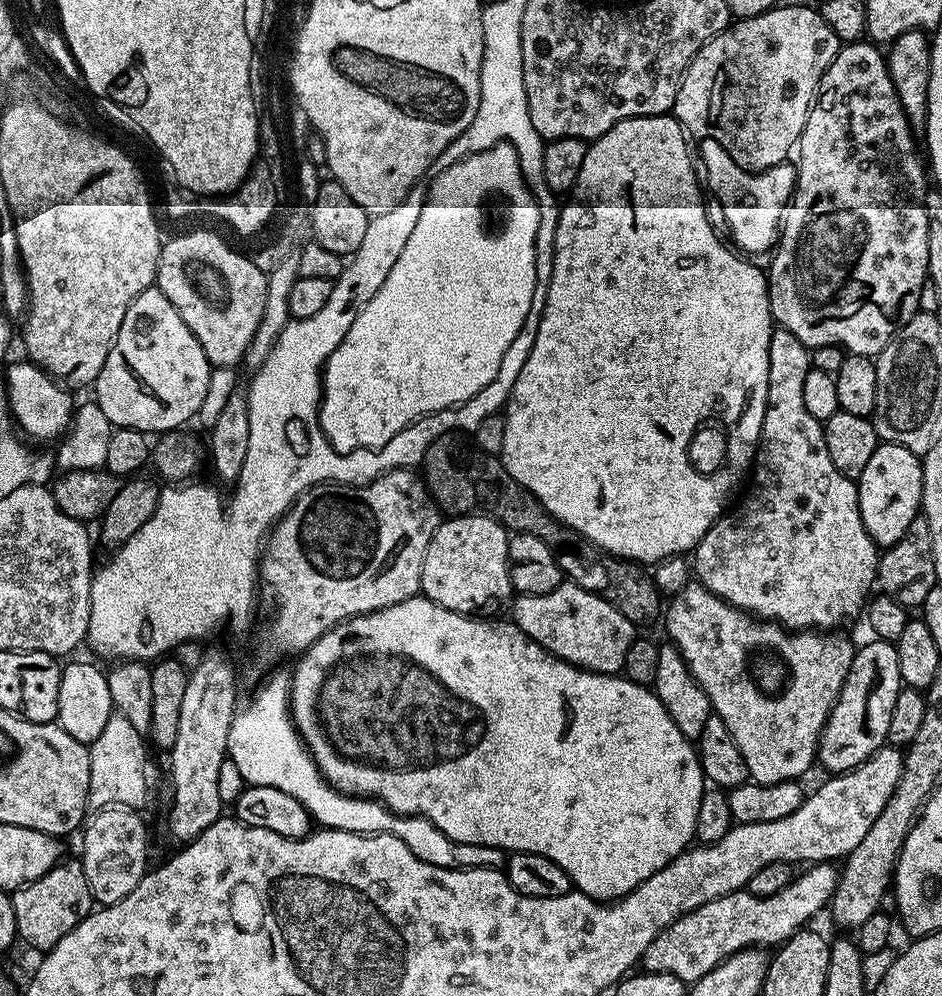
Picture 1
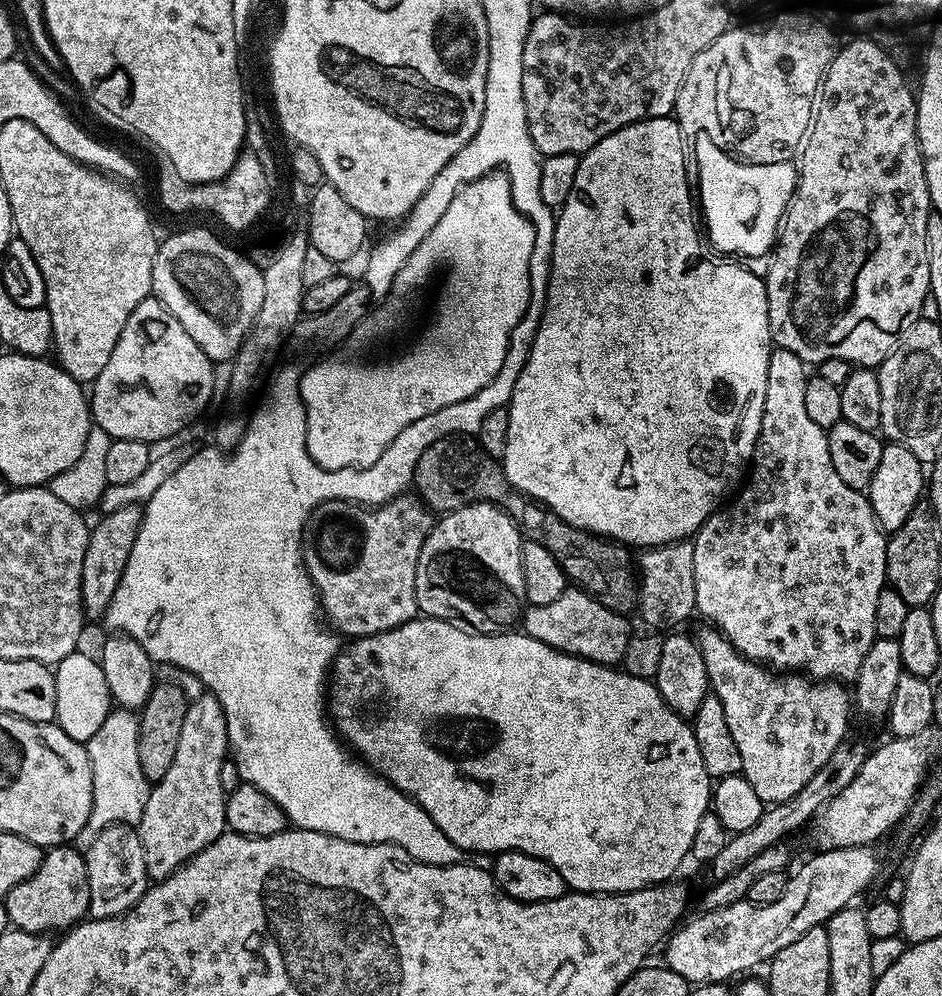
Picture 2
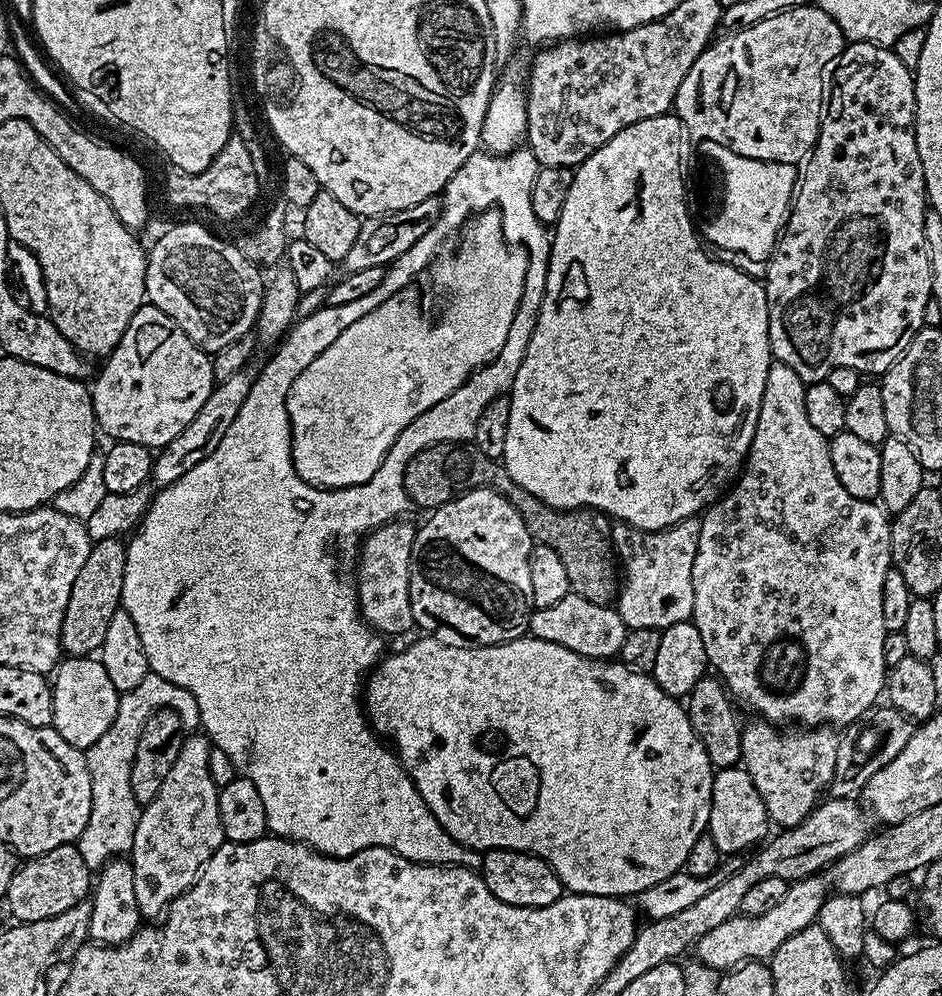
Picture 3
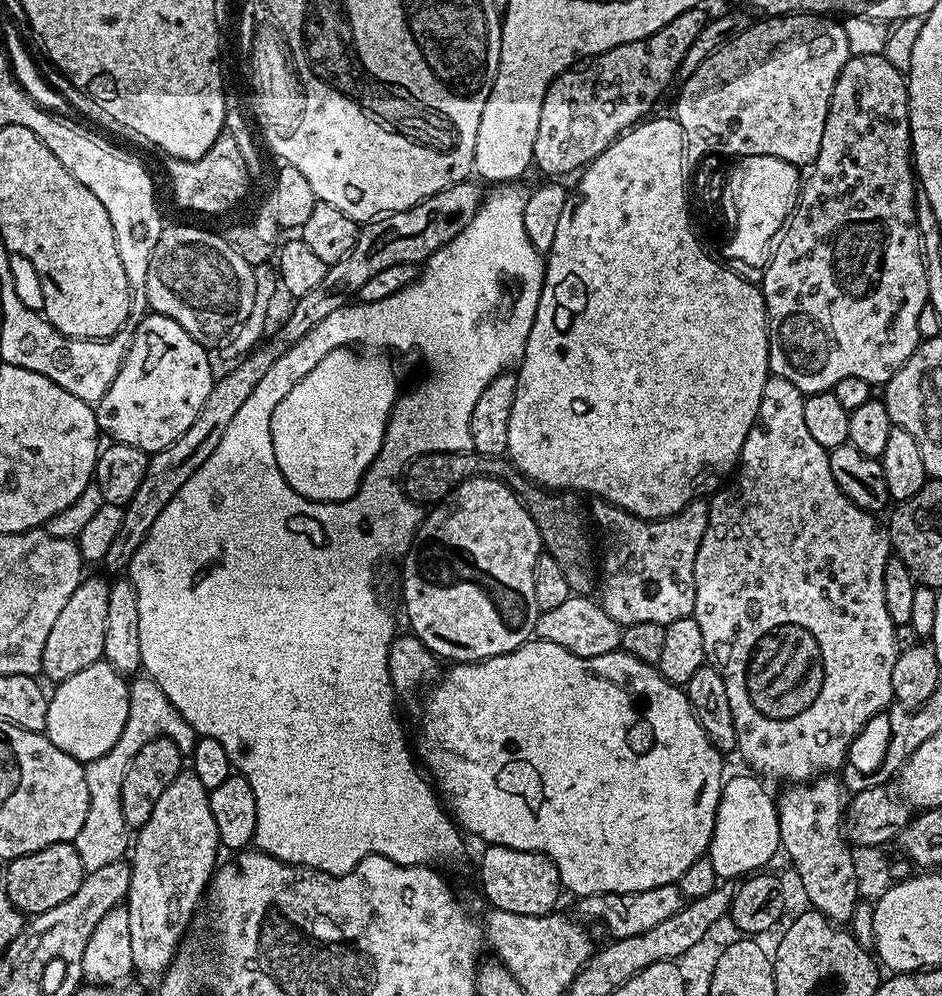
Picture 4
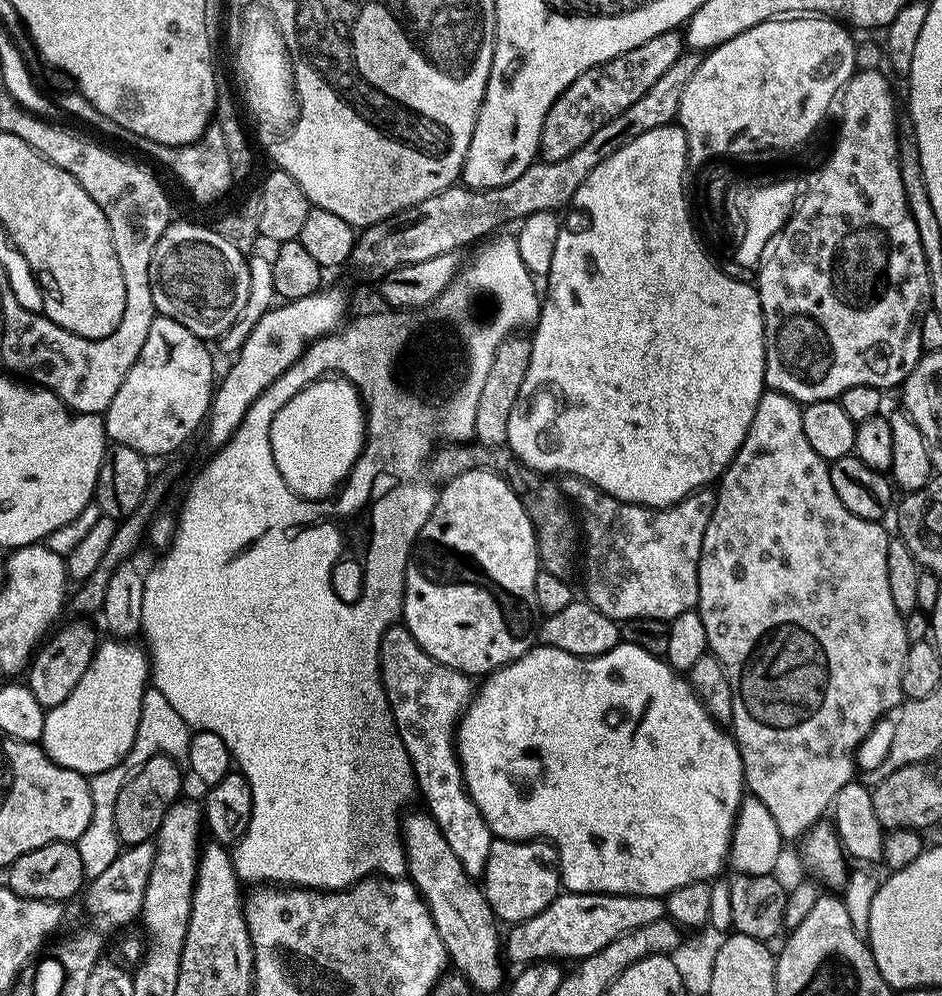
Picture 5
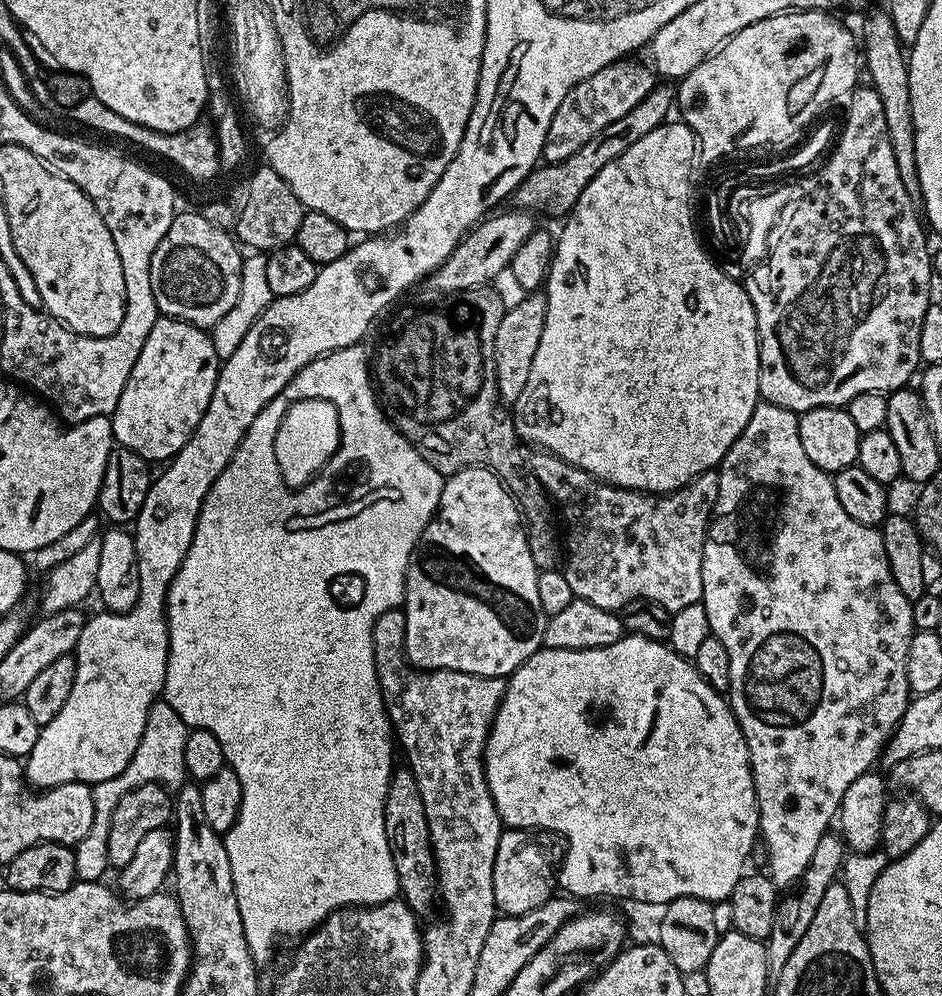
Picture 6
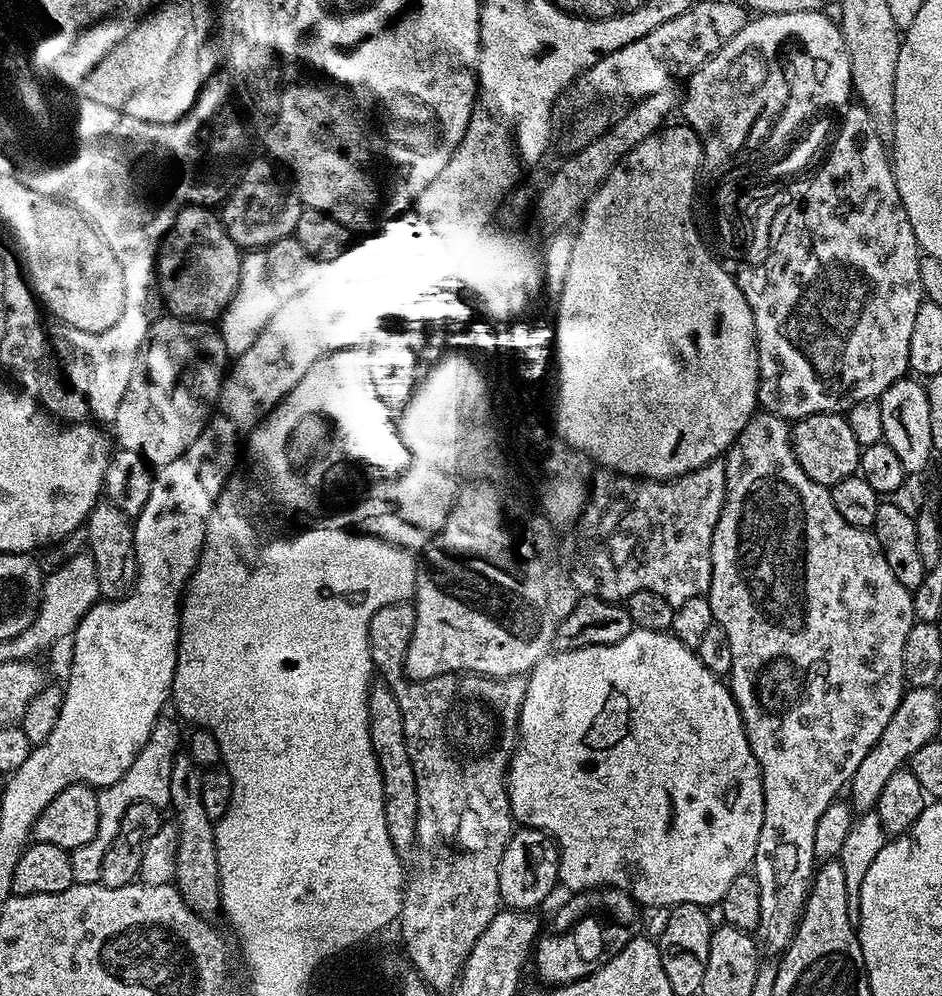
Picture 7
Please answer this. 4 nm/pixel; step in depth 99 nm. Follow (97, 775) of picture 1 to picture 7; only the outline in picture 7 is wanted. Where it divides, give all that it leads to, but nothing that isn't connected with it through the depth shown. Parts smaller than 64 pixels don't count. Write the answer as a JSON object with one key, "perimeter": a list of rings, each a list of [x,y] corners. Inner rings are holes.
{"perimeter":[[[168,714],[161,715],[160,719],[154,722],[154,730],[150,730],[150,738],[146,738],[146,746],[130,762],[130,770],[118,778],[110,786],[99,789],[96,797],[98,798],[98,830],[94,830],[94,838],[82,846],[71,849],[70,866],[74,866],[74,881],[78,884],[99,884],[102,874],[102,858],[106,858],[106,850],[110,850],[110,842],[114,842],[118,830],[122,826],[122,814],[134,802],[150,802],[157,806],[168,804],[170,798],[170,769],[174,767],[176,753],[182,748],[181,725],[168,717]]]}

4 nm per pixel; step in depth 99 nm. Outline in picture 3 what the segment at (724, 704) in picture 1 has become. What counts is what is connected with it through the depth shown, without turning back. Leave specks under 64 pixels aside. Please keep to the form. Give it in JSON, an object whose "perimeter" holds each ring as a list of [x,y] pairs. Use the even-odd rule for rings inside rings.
{"perimeter":[[[752,718],[740,730],[742,767],[761,796],[769,821],[780,830],[798,826],[808,817],[821,799],[820,791],[823,793],[829,787],[837,761],[840,736],[835,727],[800,726],[797,729],[797,732],[784,732],[788,730],[763,718]]]}

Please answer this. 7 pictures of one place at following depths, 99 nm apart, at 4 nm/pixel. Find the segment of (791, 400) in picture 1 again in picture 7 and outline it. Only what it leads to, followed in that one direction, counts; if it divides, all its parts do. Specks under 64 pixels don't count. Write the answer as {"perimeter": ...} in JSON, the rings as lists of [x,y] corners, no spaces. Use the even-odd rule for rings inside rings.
{"perimeter":[[[757,411],[755,416],[746,422],[742,434],[732,443],[724,460],[726,470],[726,494],[722,514],[718,514],[718,526],[714,526],[714,542],[710,546],[710,562],[712,563],[712,581],[707,590],[710,610],[715,623],[726,630],[730,637],[730,650],[734,650],[734,666],[730,673],[732,696],[740,711],[744,729],[750,742],[750,750],[754,750],[754,758],[758,758],[760,777],[764,782],[764,822],[762,834],[758,840],[758,850],[754,861],[754,875],[758,882],[758,890],[762,890],[762,918],[759,931],[764,932],[764,940],[768,948],[777,954],[783,953],[796,936],[796,928],[804,914],[804,904],[808,901],[808,889],[812,886],[814,873],[818,868],[816,851],[814,850],[814,830],[818,830],[818,818],[826,814],[830,805],[837,803],[840,791],[842,793],[852,783],[852,776],[858,770],[862,760],[870,754],[872,748],[882,738],[883,731],[889,726],[895,711],[906,693],[904,678],[904,655],[906,654],[906,638],[910,638],[910,630],[918,623],[915,616],[913,593],[898,578],[894,578],[894,570],[890,570],[890,562],[886,562],[886,554],[882,554],[882,546],[878,542],[875,531],[858,526],[850,526],[842,514],[834,507],[829,485],[814,482],[802,466],[792,450],[792,429],[789,421],[772,412]]]}

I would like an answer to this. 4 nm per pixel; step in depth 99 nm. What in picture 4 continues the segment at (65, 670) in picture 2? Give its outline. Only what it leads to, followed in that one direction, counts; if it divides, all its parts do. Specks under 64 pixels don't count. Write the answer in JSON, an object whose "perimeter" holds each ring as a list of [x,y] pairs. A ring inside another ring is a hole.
{"perimeter":[[[107,662],[78,670],[74,678],[59,681],[53,687],[56,689],[51,689],[44,735],[54,742],[54,746],[58,746],[58,750],[66,750],[66,754],[75,760],[87,762],[102,758],[102,754],[118,742],[126,727],[126,718],[130,714],[129,687],[129,681]]]}

